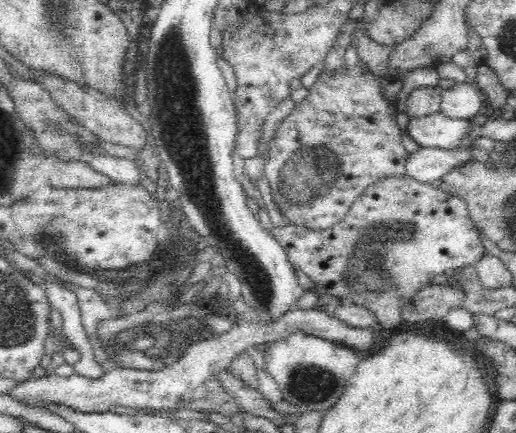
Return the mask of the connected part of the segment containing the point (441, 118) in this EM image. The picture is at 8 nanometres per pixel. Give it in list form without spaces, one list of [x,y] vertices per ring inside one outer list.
[[[442,113],[409,118],[406,133],[420,147],[457,149],[468,138],[471,120],[453,119]]]

